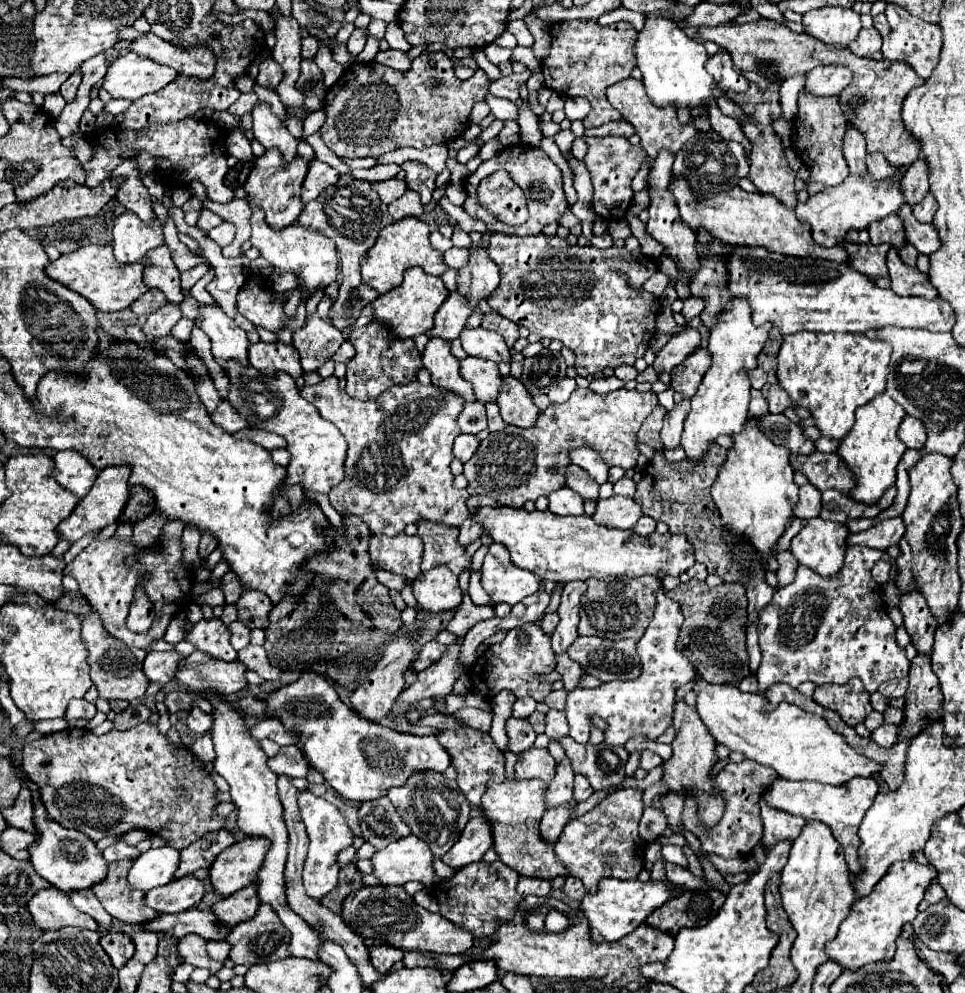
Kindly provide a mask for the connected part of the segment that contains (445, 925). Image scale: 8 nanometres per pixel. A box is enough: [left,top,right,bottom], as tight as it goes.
[343,885,475,975]

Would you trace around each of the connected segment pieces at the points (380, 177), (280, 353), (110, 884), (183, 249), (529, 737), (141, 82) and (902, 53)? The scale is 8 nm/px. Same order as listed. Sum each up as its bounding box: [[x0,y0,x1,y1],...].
[[347,163,401,181],[249,343,305,389],[93,861,161,925],[165,217,209,273],[507,717,537,753],[103,51,177,101],[881,3,941,79]]

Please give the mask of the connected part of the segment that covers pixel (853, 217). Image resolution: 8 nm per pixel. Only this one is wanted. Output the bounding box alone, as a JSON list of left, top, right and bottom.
[797,173,903,247]

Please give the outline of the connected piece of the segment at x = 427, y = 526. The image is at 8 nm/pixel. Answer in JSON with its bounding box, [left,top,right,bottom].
[417,521,471,575]

